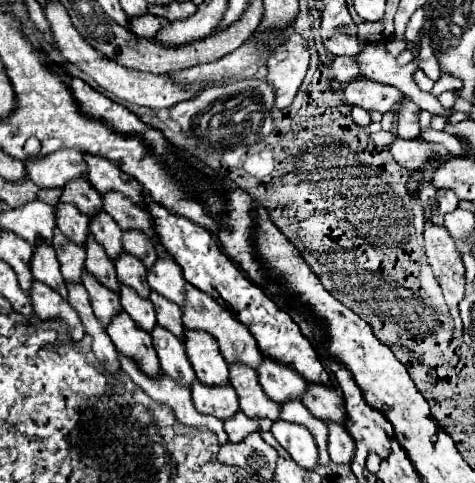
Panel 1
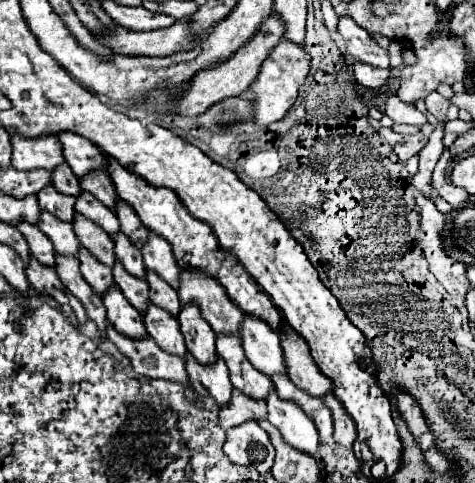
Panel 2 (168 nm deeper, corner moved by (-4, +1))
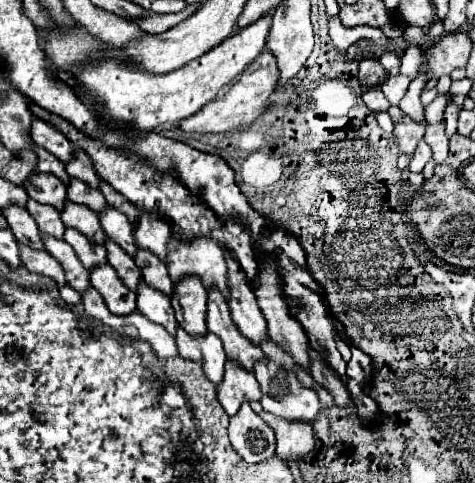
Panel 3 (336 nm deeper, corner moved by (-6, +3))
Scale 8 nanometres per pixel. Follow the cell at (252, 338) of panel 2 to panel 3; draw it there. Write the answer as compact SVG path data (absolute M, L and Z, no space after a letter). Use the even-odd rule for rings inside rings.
M224 250L226 262L228 262L228 286L230 286L230 312L232 312L232 320L238 326L238 330L242 332L242 336L246 336L252 344L260 344L262 340L268 340L268 328L266 328L266 320L258 308L254 290L250 286L250 282L246 280L246 276L242 274L238 262L230 256L228 250Z

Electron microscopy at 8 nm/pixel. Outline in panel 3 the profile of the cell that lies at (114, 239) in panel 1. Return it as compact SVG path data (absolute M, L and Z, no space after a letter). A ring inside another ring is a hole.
M74 178L68 184L68 200L76 202L76 204L84 204L96 214L102 214L108 208L100 190L94 190L88 184L84 184L80 180L74 180Z

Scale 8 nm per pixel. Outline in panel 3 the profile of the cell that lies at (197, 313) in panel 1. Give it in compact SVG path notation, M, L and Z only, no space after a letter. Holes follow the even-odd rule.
M172 238L168 242L168 274L176 284L186 276L198 276L208 290L218 288L224 300L228 300L226 258L214 240L198 238L194 244L184 244Z

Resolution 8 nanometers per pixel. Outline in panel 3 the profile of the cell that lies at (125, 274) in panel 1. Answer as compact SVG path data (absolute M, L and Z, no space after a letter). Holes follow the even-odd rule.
M108 208L106 212L100 214L100 224L106 232L106 236L110 240L114 240L116 244L120 244L120 248L128 254L134 256L136 254L136 244L134 244L134 228L128 222L126 216L122 216L122 212L118 212L116 208Z

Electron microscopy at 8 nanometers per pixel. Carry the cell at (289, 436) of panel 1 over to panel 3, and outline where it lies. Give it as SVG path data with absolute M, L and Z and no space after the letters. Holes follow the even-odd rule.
M262 360L254 366L254 376L262 388L262 408L278 418L312 424L320 412L314 390L304 388L294 372L286 372L274 362Z

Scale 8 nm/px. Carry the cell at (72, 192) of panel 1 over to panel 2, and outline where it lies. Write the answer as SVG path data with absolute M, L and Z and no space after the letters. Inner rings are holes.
M60 164L56 170L52 170L52 186L68 196L78 196L82 192L78 178L72 174L72 170L68 170L66 164Z

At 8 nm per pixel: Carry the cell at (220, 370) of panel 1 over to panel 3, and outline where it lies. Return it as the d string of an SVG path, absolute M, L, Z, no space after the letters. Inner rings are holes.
M190 276L174 286L172 308L176 312L176 320L194 338L208 334L206 302L208 302L208 292L202 286L202 282L198 282L198 278Z

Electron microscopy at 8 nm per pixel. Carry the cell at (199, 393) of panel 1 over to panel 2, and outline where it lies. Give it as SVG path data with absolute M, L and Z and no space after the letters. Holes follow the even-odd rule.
M186 354L186 370L190 374L190 382L194 386L206 388L204 394L216 398L218 406L224 406L232 396L232 382L228 376L228 368L224 360L218 356L212 364L200 364L192 354Z

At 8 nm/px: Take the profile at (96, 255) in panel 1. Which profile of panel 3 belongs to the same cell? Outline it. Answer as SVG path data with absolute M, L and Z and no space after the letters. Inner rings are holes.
M66 202L64 210L62 210L62 222L66 226L82 232L90 242L104 244L104 240L106 240L106 234L102 232L102 224L98 220L98 214L90 212L90 208L86 208L82 204Z

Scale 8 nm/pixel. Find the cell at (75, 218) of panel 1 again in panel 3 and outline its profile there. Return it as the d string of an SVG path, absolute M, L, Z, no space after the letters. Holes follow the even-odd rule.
M34 172L30 176L30 180L26 180L24 188L26 188L30 198L34 198L40 204L50 204L58 212L62 212L62 208L64 208L64 204L68 200L66 198L66 186L52 174Z

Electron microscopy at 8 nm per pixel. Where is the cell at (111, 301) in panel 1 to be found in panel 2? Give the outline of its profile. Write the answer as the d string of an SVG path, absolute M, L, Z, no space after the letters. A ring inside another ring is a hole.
M80 246L80 250L78 250L78 260L80 260L80 272L82 272L84 280L94 288L94 292L98 296L102 296L108 288L114 286L112 268L98 262L84 246Z

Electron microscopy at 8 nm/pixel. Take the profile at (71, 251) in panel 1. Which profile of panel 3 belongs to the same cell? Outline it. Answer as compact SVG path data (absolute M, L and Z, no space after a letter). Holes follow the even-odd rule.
M30 198L28 200L28 212L36 220L42 234L50 234L54 238L64 238L66 226L62 224L60 212L54 206L46 206L46 204L40 204L40 202Z

